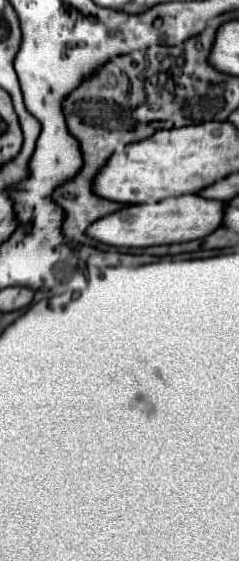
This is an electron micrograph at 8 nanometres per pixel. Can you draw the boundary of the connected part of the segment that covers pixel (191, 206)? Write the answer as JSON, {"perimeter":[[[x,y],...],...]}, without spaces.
{"perimeter":[[[185,194],[185,196],[177,196],[177,198],[167,198],[161,202],[125,206],[125,208],[117,210],[115,214],[95,220],[93,226],[87,226],[85,234],[89,238],[95,238],[97,242],[117,246],[117,248],[121,248],[121,246],[147,248],[147,246],[159,246],[159,244],[189,242],[189,240],[203,238],[203,236],[211,234],[215,228],[219,228],[221,212],[223,212],[223,202],[205,200],[195,194]]]}

